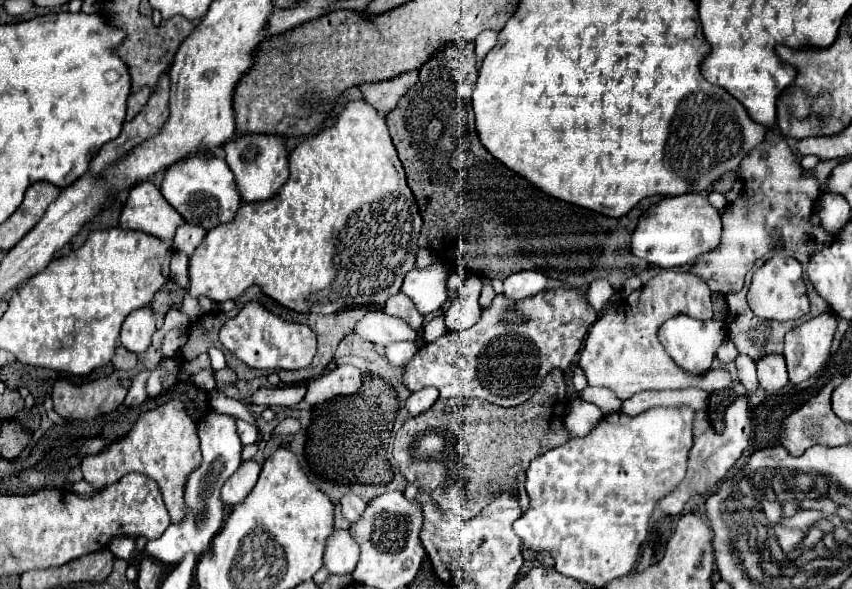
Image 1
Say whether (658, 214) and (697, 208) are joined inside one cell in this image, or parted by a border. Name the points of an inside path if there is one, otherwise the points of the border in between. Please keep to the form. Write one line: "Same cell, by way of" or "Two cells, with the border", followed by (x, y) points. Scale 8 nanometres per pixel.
Same cell, by way of (682, 220)

